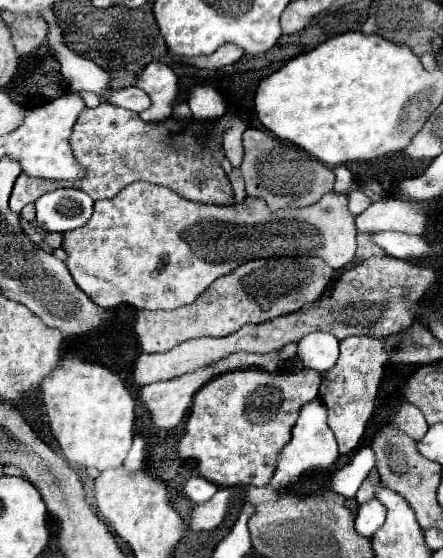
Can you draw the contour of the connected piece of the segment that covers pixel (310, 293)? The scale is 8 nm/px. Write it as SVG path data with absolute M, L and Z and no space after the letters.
M276 257L276 259L256 259L236 267L232 273L214 281L194 303L184 305L176 311L140 311L136 317L136 333L140 345L146 353L166 353L172 347L196 339L196 337L226 337L246 323L264 323L288 313L298 311L306 303L314 303L324 295L332 281L334 271L322 259L316 257Z

